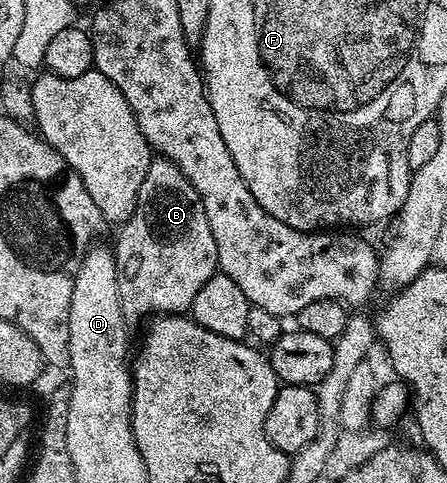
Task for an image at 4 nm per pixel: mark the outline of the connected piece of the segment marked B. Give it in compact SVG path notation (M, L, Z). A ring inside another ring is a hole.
M162 156L152 157L149 172L141 180L141 192L137 192L137 204L133 216L118 227L119 239L113 242L115 267L117 268L117 292L121 296L121 312L129 324L142 323L152 316L164 314L186 315L190 311L197 292L201 292L205 280L219 270L217 240L213 240L213 228L205 216L205 208L189 180L177 168L177 164Z

